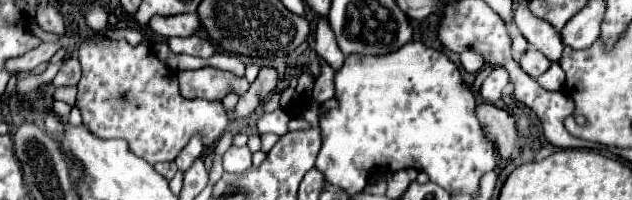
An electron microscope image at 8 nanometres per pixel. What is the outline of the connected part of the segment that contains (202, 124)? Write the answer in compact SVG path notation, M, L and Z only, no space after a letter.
M110 40L100 44L82 44L78 50L78 62L82 66L82 78L78 82L78 102L76 106L82 112L84 126L98 138L122 138L128 142L130 150L144 158L148 164L176 160L180 150L188 144L190 136L196 132L206 134L206 146L216 142L228 126L228 118L224 116L222 100L200 100L200 98L184 98L178 90L176 74L156 58L148 44L130 46L126 40Z

